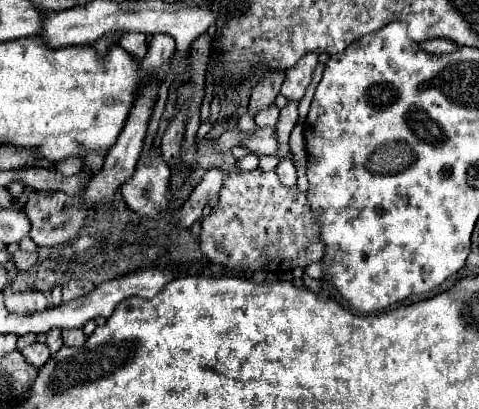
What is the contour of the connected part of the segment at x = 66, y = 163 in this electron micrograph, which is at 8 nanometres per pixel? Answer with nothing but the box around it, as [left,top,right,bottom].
[54,157,82,175]

